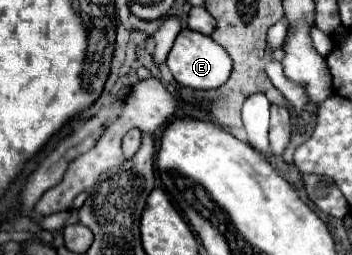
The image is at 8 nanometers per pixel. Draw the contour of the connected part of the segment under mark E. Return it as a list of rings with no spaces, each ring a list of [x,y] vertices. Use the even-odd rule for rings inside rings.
[[[183,29],[177,35],[175,43],[173,43],[173,49],[169,51],[167,67],[171,69],[171,73],[173,73],[173,77],[179,85],[207,91],[207,89],[221,87],[229,79],[229,75],[231,75],[231,57],[211,37],[207,37],[203,33],[197,33],[197,31],[191,31],[191,29]]]

